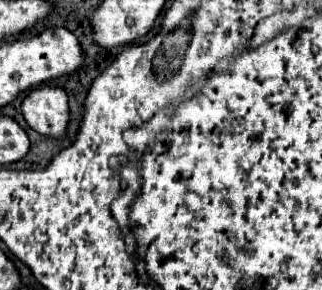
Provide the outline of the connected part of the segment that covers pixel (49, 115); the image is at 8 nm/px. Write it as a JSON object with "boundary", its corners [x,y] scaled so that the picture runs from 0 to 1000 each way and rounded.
{"boundary":[[[127,293],[102,307],[71,362],[71,403],[96,445],[140,472],[202,479],[214,438],[214,348],[189,300]]]}

